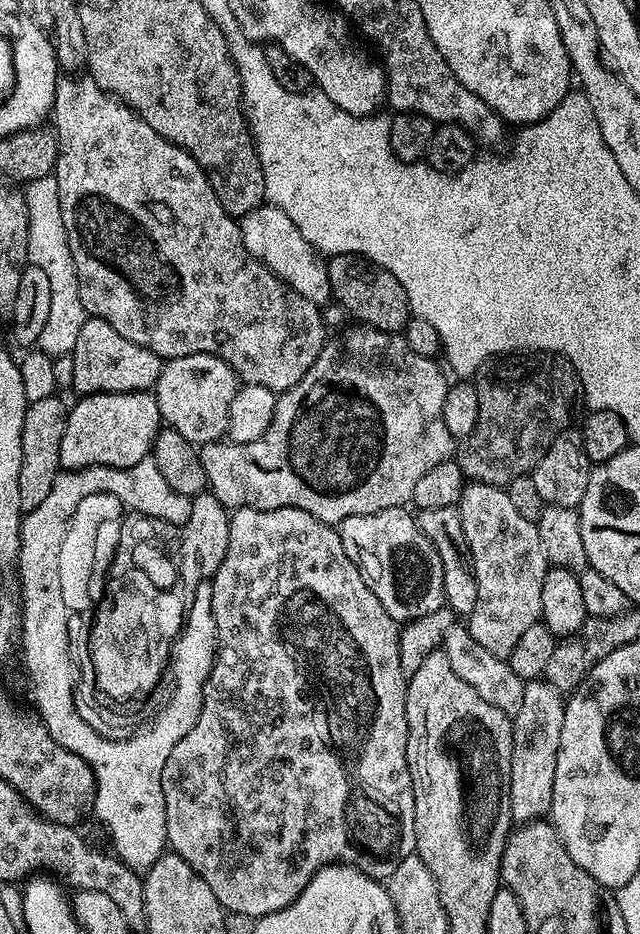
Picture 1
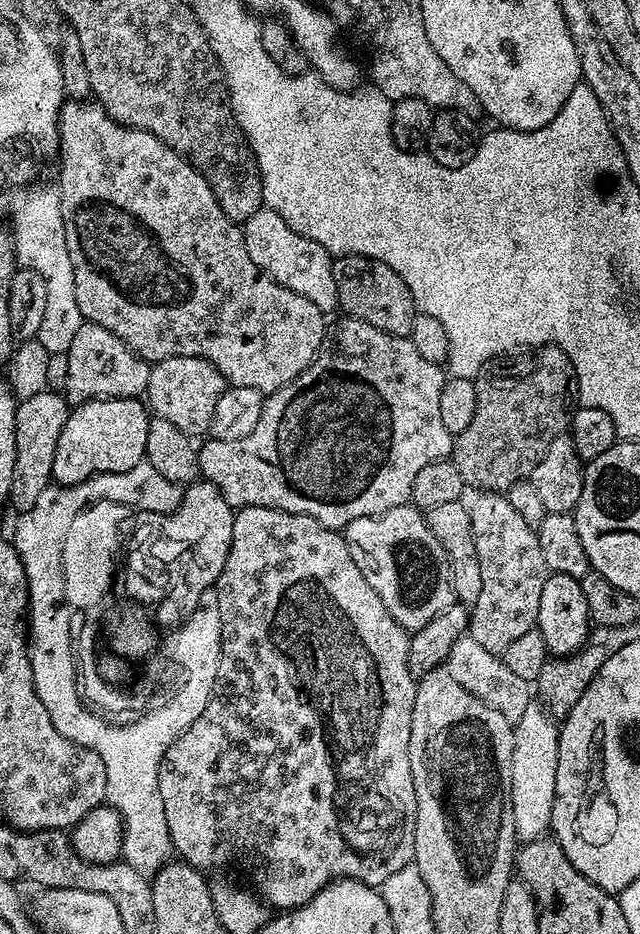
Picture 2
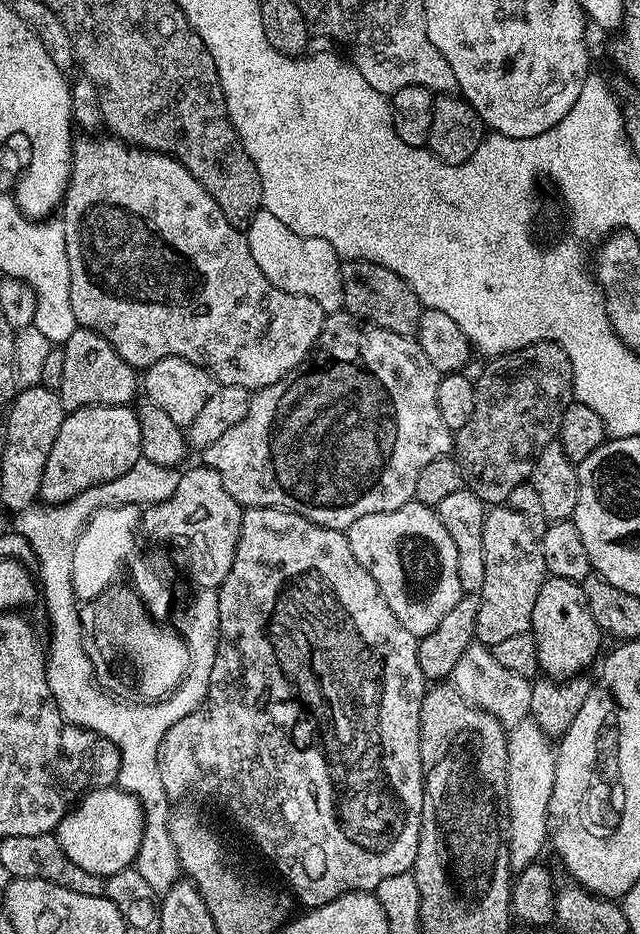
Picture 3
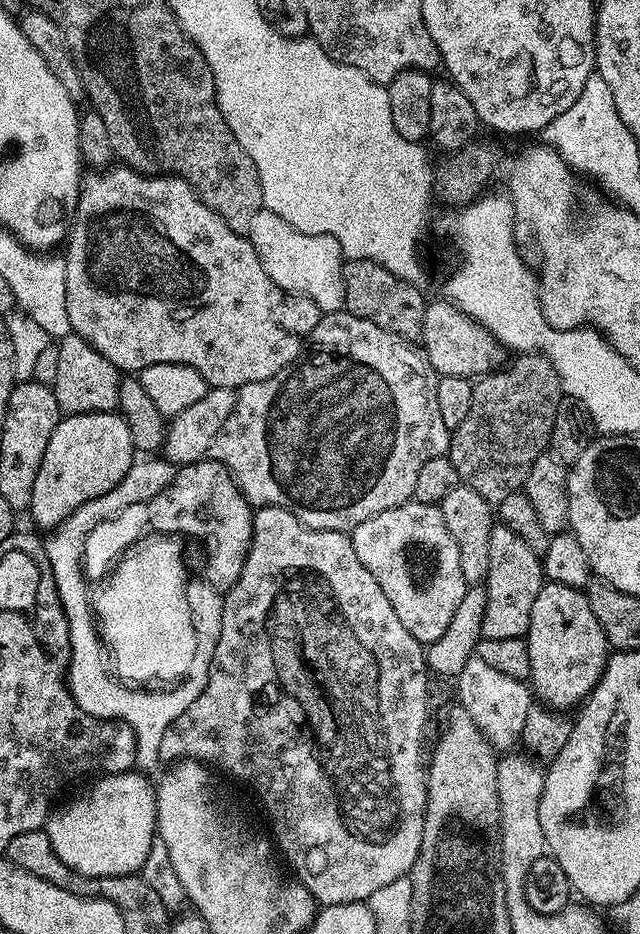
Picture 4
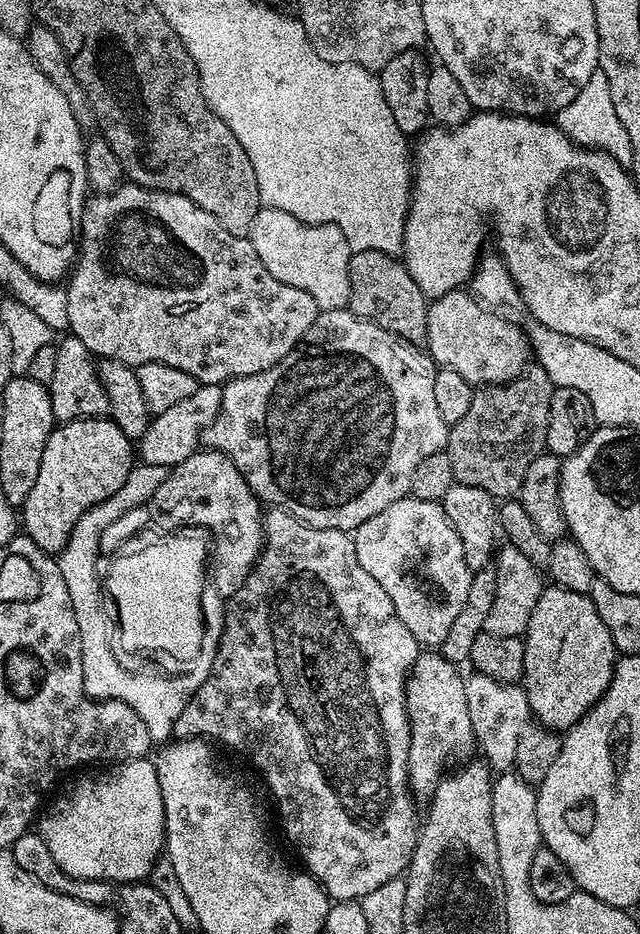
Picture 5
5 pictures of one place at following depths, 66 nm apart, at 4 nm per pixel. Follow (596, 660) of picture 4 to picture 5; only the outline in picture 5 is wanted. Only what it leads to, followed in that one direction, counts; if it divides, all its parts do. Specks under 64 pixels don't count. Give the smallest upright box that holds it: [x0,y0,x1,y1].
[522,586,618,730]

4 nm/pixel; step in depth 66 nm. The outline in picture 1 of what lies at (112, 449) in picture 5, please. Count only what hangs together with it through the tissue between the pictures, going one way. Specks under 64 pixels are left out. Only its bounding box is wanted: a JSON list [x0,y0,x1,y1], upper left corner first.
[60,391,162,469]

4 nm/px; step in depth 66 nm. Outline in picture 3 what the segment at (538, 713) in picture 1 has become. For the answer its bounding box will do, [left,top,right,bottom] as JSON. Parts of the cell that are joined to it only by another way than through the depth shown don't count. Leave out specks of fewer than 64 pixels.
[506,718,556,873]

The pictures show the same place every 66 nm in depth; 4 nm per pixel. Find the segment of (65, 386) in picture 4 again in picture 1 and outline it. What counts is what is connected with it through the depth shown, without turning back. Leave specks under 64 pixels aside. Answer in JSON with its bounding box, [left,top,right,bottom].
[71,316,165,396]

